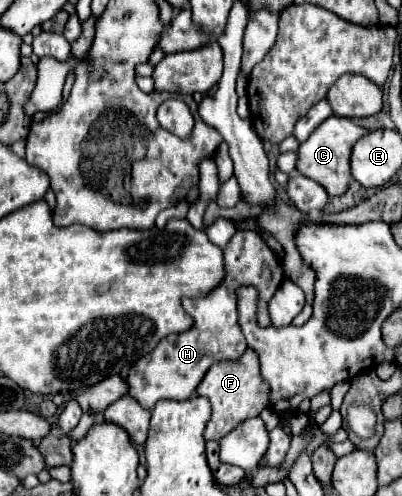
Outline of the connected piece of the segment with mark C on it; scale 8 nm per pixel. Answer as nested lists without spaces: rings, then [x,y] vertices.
[[[329,116],[323,124],[319,124],[319,128],[299,146],[299,160],[297,160],[297,170],[319,182],[329,196],[341,196],[347,192],[349,188],[349,180],[351,180],[351,150],[355,146],[355,142],[359,138],[363,138],[369,130],[365,130],[363,126],[355,124],[353,120],[347,118],[339,118],[339,116]]]

